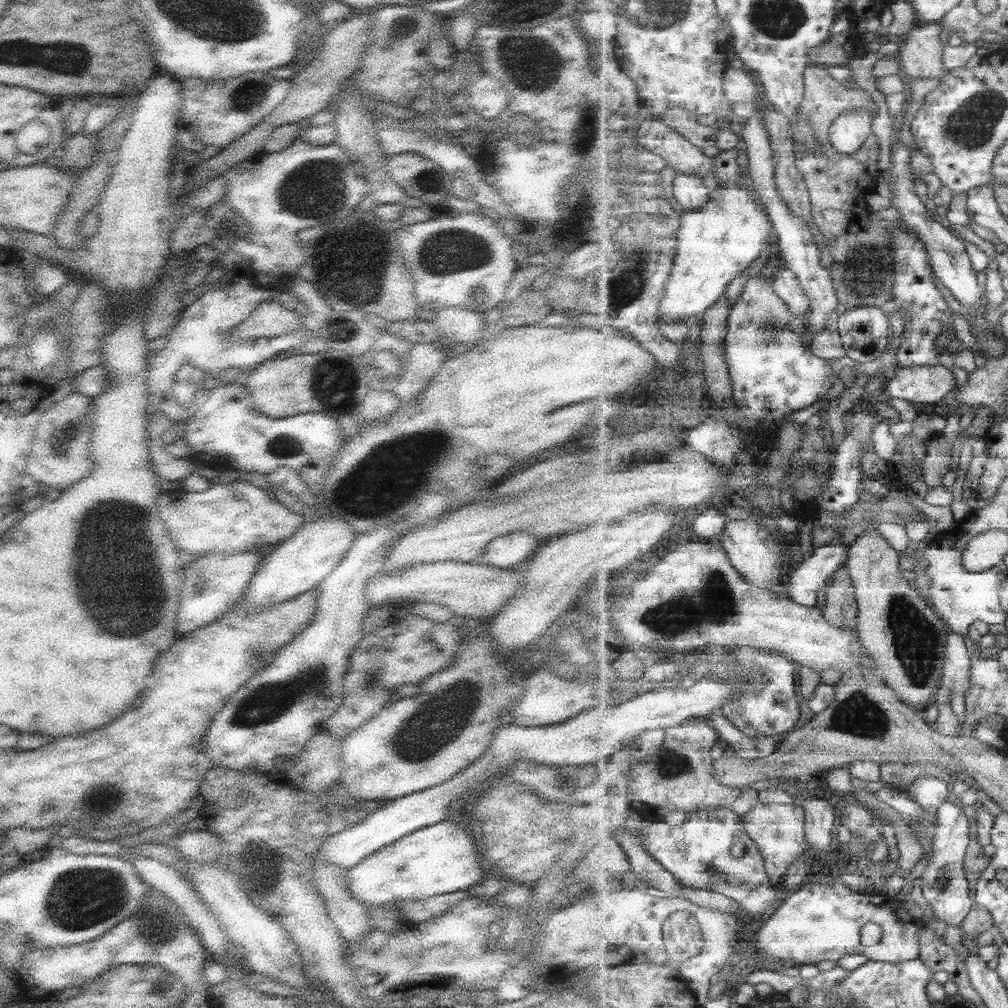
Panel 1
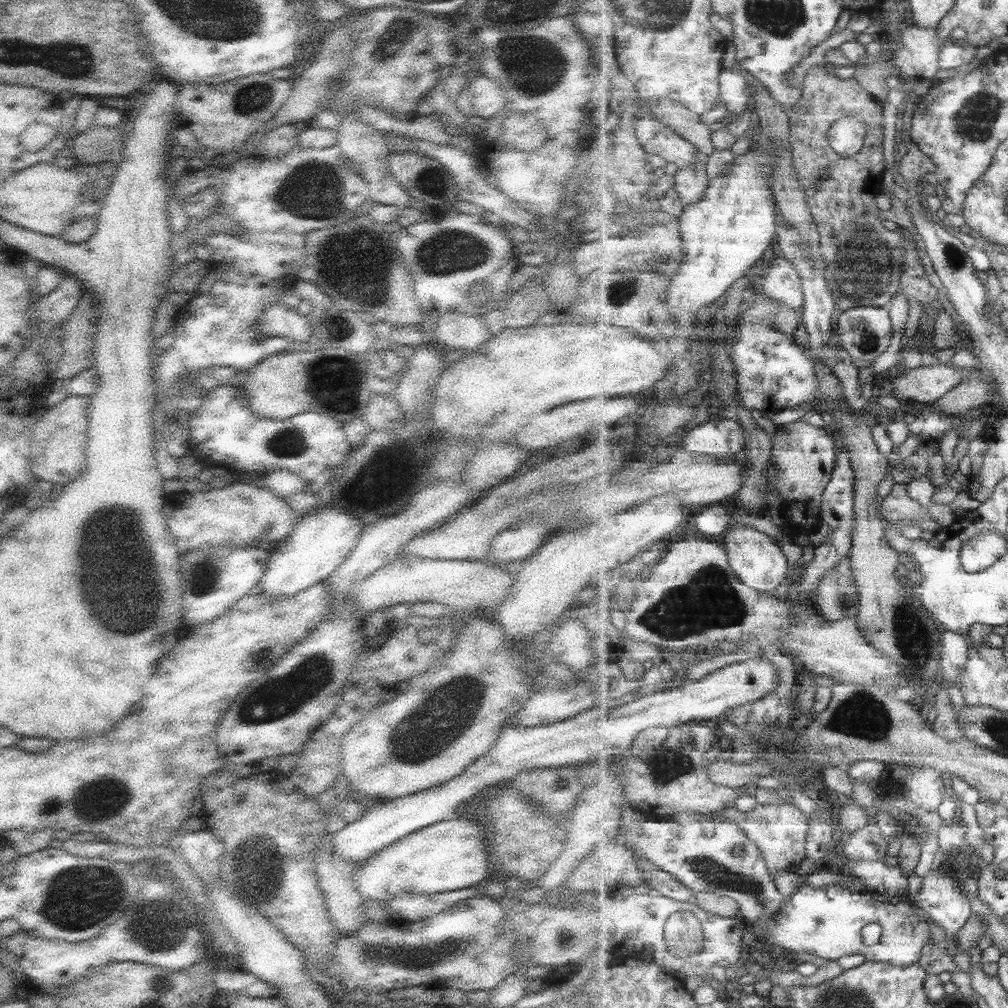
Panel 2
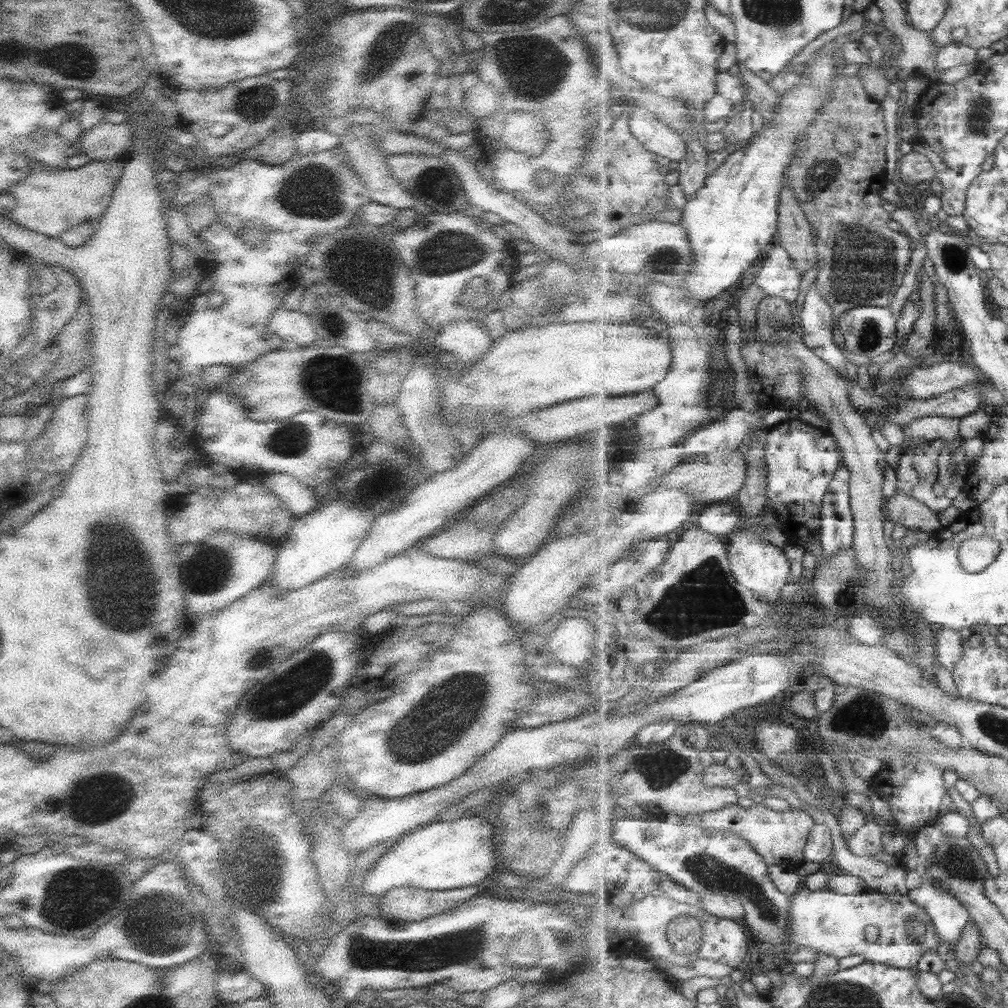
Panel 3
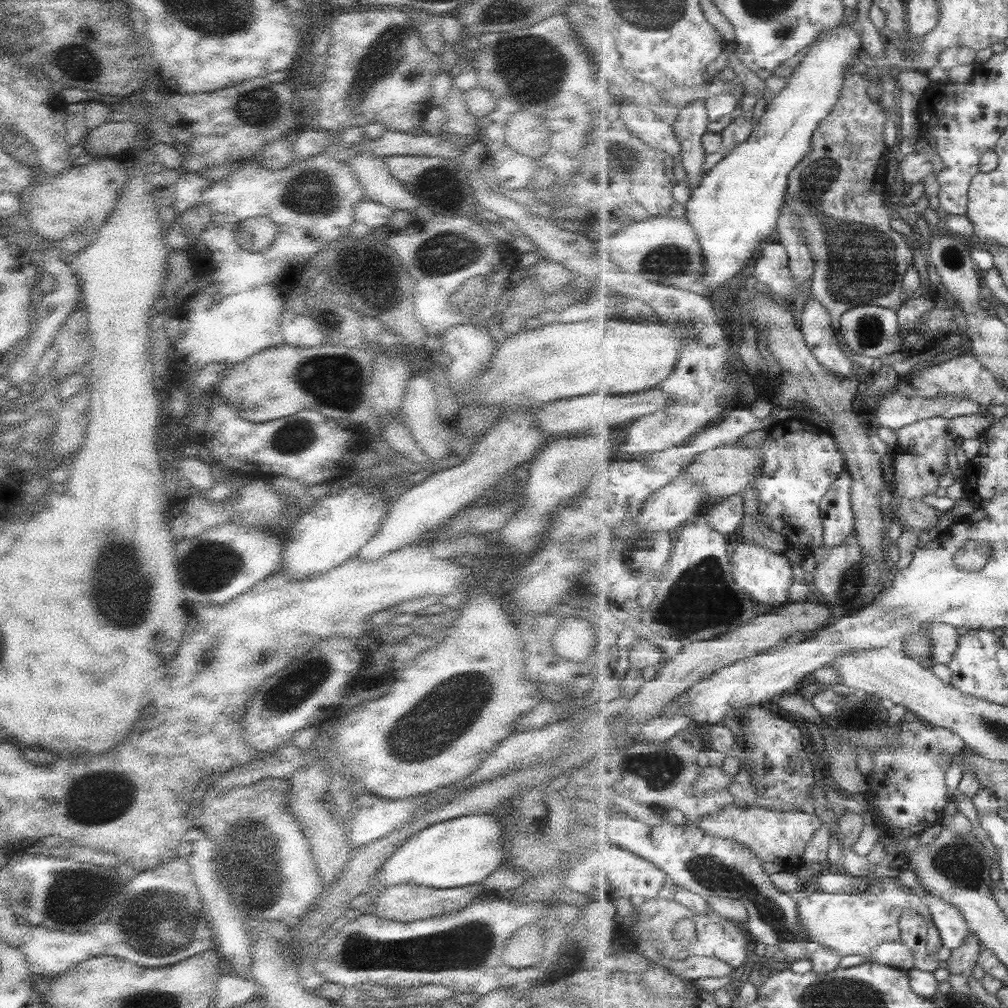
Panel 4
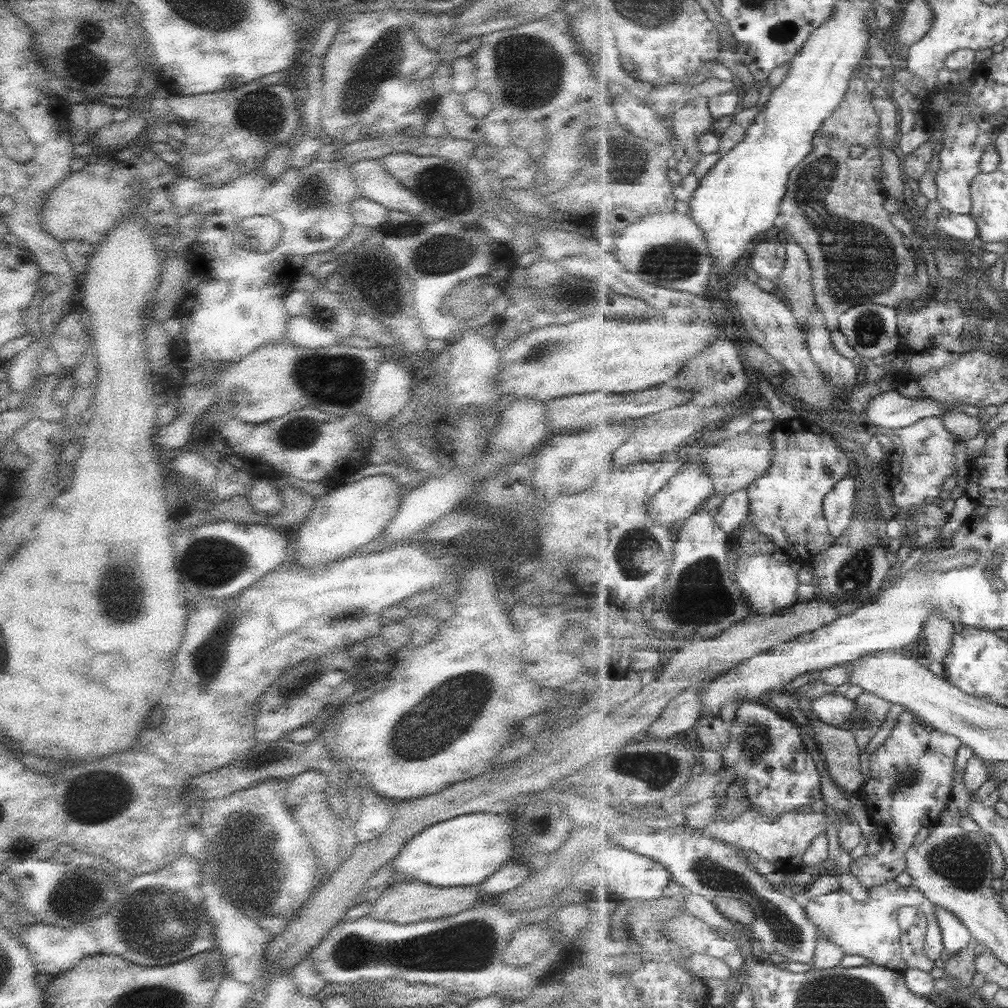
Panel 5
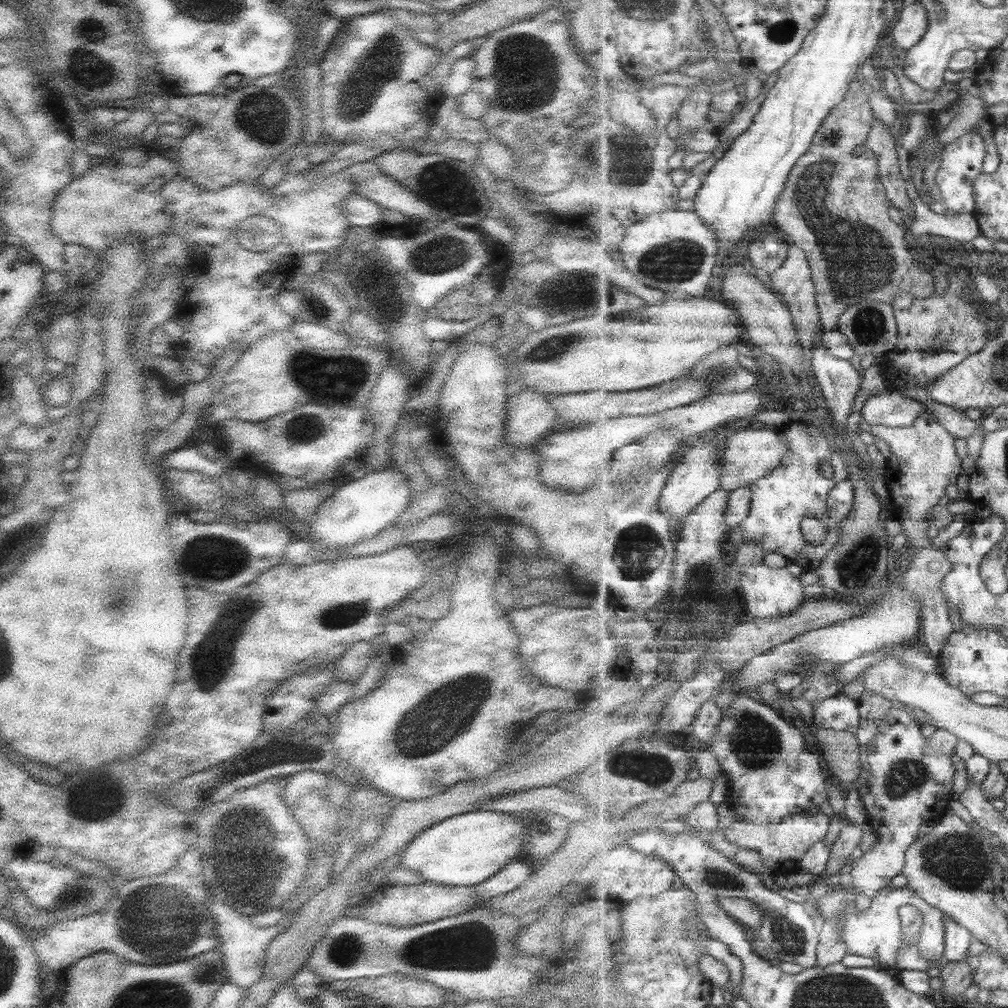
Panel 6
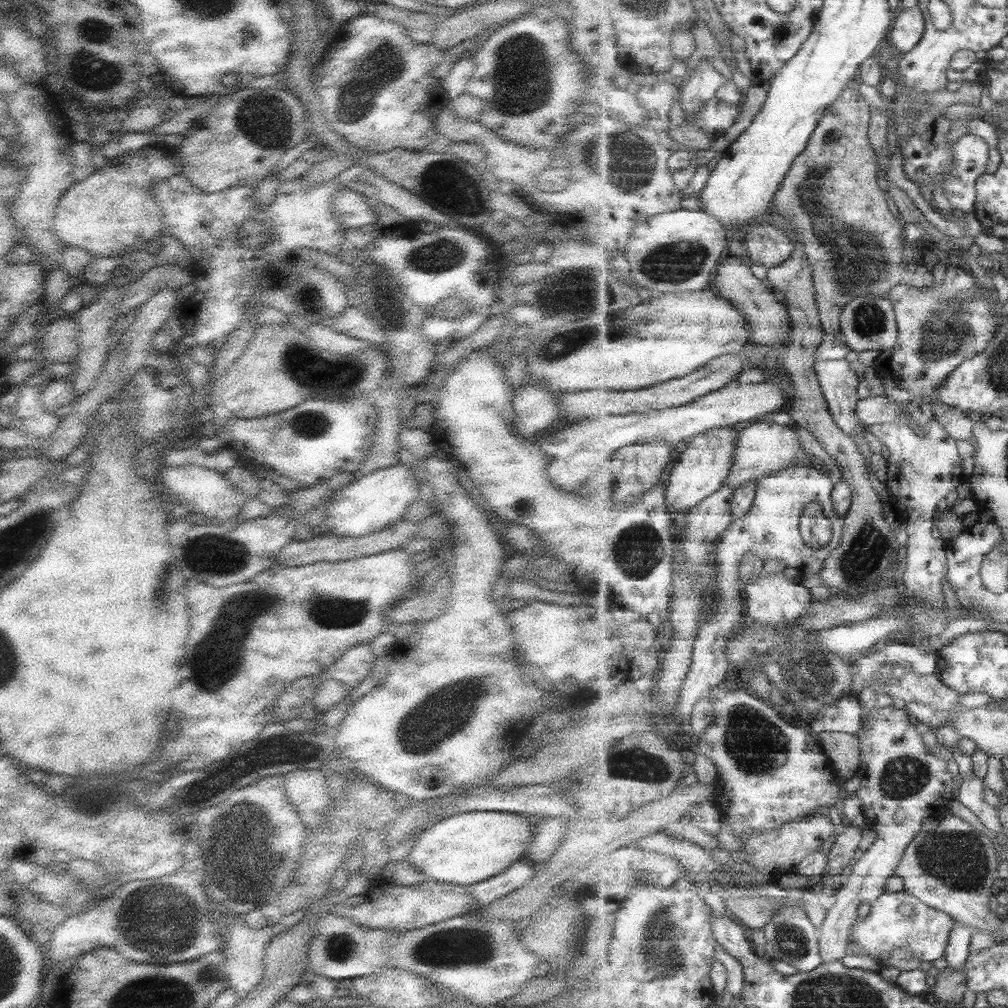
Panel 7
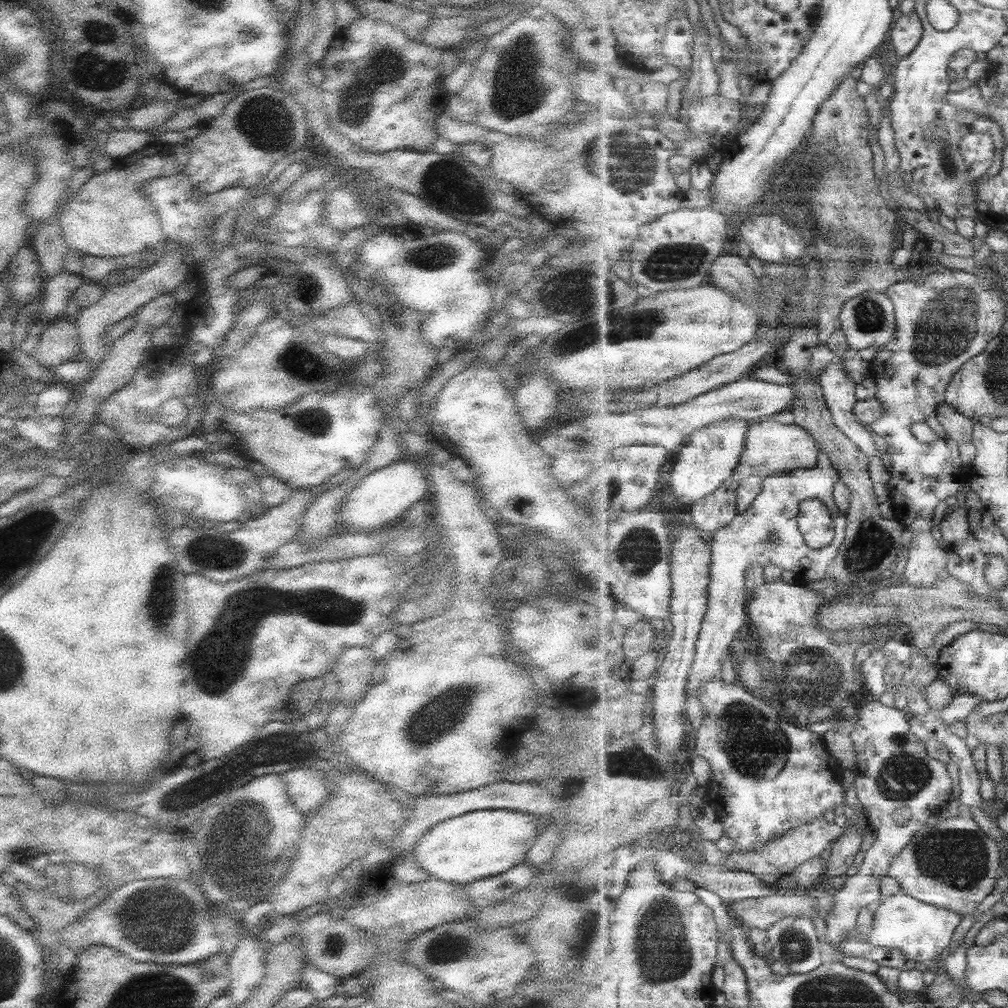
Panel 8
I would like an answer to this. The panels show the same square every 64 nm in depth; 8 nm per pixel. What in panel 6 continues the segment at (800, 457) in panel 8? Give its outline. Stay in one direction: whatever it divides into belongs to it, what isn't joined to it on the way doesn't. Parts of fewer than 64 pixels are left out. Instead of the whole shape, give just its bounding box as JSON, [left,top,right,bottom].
[721,426,791,490]

